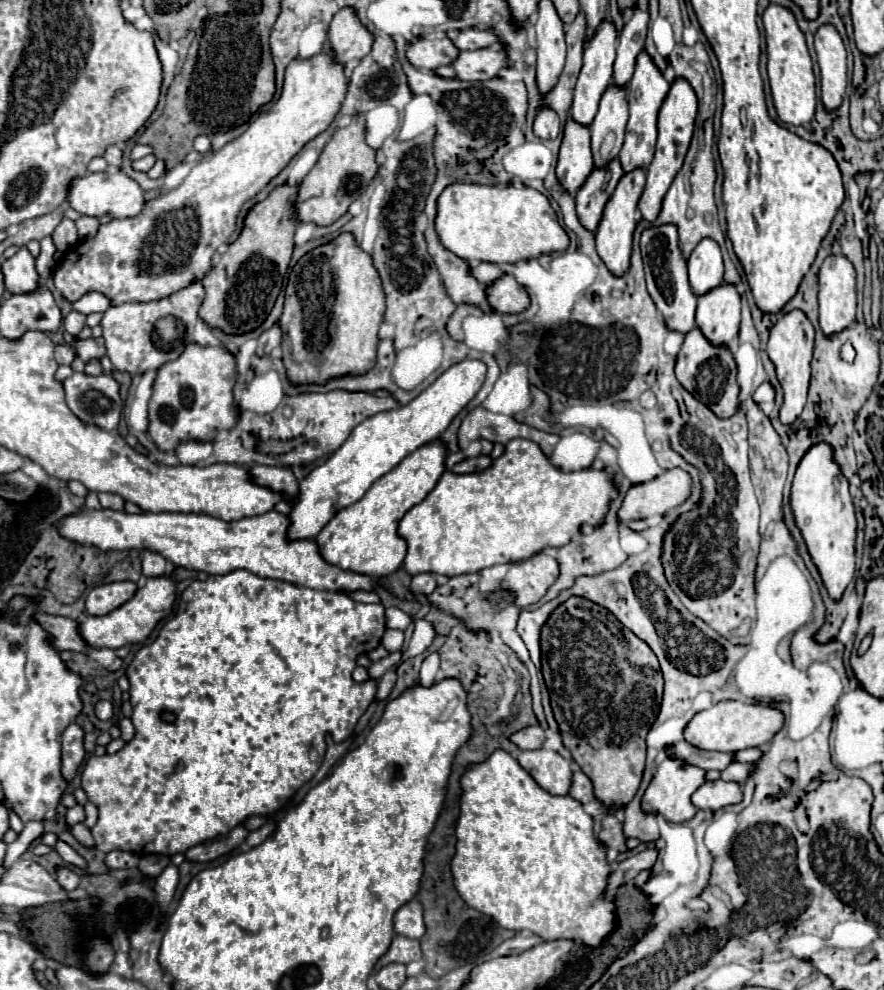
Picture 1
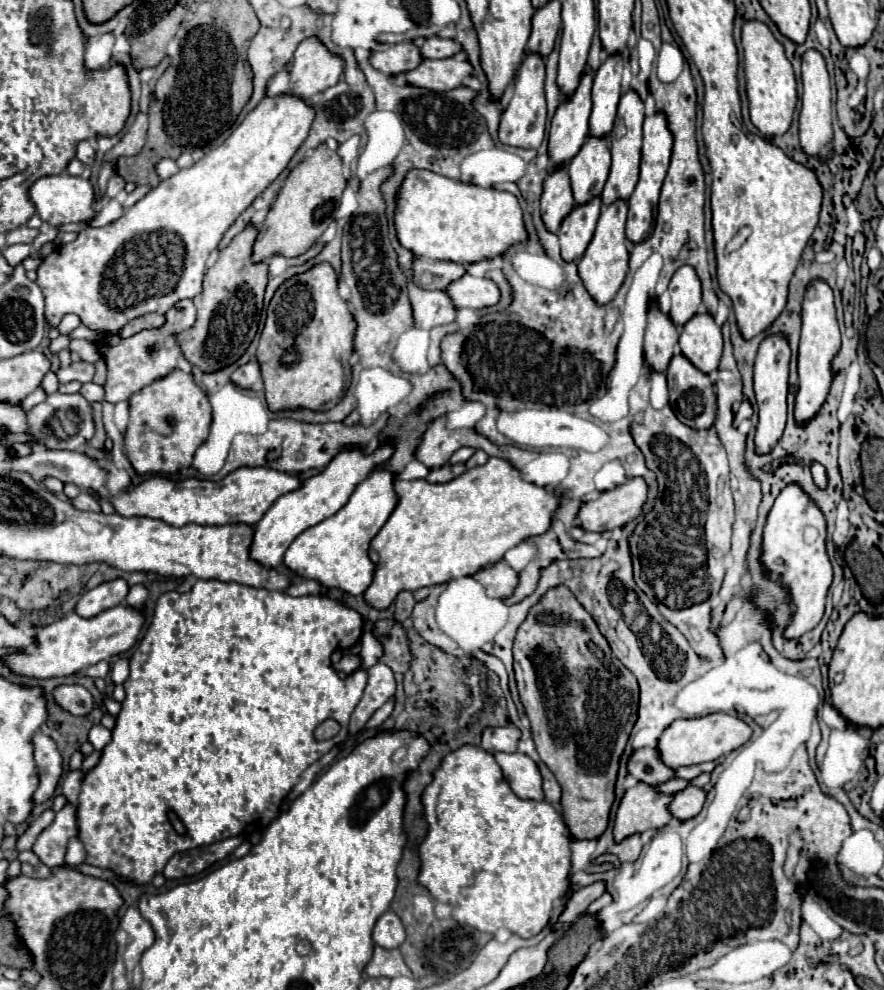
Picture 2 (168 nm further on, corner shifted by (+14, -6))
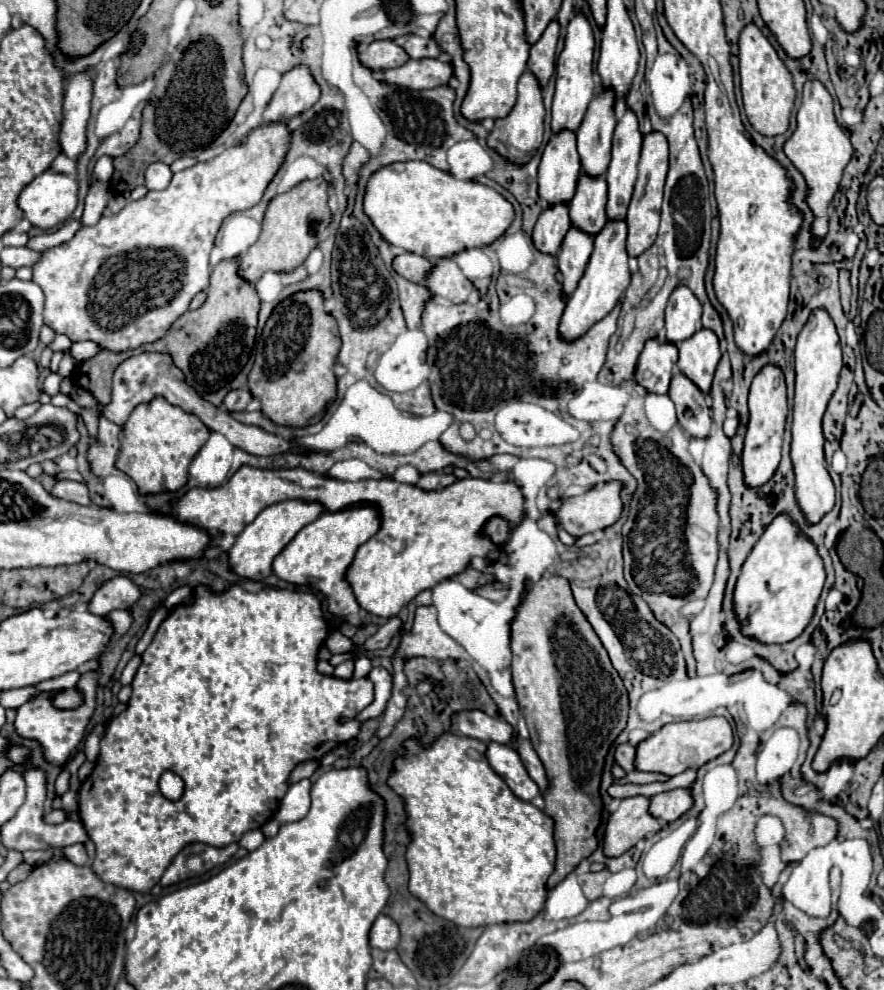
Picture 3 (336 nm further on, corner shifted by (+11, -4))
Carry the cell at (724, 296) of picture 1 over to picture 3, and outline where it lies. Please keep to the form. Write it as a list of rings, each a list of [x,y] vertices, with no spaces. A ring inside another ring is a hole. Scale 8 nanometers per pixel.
[[[709,329],[697,331],[693,337],[677,345],[679,349],[679,369],[685,377],[689,377],[705,395],[711,389],[715,367],[721,359],[719,339]]]

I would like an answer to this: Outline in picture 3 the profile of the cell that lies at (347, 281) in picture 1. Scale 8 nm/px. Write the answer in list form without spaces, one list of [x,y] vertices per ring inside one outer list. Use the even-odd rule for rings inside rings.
[[[319,291],[295,293],[279,303],[257,341],[255,365],[247,383],[251,395],[261,401],[263,415],[275,425],[285,427],[305,427],[311,421],[317,423],[337,395],[333,367],[339,345],[337,321],[323,311],[323,295]]]

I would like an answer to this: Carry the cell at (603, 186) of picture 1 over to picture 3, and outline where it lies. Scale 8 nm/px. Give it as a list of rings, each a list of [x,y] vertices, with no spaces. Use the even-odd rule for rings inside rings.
[[[569,229],[557,253],[557,267],[561,273],[561,285],[565,297],[569,297],[575,291],[579,279],[583,277],[591,251],[593,251],[593,237],[587,237],[587,233],[579,233],[579,229]]]

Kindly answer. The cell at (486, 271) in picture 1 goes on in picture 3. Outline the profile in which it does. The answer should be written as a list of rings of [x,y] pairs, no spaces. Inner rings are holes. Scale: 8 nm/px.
[[[401,253],[393,259],[391,267],[405,279],[413,281],[413,283],[421,283],[423,281],[423,273],[427,273],[427,259],[415,253]]]

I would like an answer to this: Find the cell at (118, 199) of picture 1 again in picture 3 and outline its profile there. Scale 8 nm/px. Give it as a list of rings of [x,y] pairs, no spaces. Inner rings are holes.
[[[45,171],[21,191],[17,205],[33,227],[41,231],[53,229],[77,207],[77,179]]]

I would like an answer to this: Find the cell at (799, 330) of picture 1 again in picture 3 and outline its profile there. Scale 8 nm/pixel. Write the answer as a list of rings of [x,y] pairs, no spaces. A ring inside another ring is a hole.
[[[767,365],[755,375],[751,383],[751,393],[749,393],[749,423],[747,423],[745,447],[741,455],[745,487],[761,487],[769,483],[771,477],[775,475],[781,461],[781,445],[783,445],[787,413],[789,413],[789,407],[787,407],[787,395],[785,395],[785,377],[779,367]]]

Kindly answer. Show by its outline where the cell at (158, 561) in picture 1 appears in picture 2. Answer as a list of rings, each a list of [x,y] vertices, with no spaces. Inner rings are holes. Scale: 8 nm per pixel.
[[[136,583],[130,587],[130,593],[126,597],[126,605],[132,605],[132,607],[142,607],[144,601],[148,597],[148,589],[144,583]]]

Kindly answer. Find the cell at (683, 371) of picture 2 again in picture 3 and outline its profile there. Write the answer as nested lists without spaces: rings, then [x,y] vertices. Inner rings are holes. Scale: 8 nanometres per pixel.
[[[681,373],[671,379],[669,397],[675,403],[677,419],[691,437],[707,437],[711,429],[711,409],[705,395]]]

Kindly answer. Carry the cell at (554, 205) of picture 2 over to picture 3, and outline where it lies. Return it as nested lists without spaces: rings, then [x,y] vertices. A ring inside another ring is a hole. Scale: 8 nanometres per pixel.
[[[559,203],[553,207],[547,207],[533,229],[533,245],[537,251],[547,253],[547,255],[557,255],[563,237],[569,231],[569,221],[567,221],[567,205]]]

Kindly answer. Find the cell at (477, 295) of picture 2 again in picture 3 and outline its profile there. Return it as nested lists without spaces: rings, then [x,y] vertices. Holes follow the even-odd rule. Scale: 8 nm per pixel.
[[[449,257],[433,261],[433,267],[429,269],[423,285],[435,297],[443,297],[451,303],[463,303],[469,297],[469,293],[473,291],[469,279],[465,279],[465,275],[457,267],[457,263]]]

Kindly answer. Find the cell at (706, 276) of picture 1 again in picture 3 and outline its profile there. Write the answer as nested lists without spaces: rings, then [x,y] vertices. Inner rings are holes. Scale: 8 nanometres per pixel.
[[[679,285],[679,289],[671,293],[665,311],[665,341],[677,345],[689,339],[699,329],[701,329],[701,305],[685,285]]]

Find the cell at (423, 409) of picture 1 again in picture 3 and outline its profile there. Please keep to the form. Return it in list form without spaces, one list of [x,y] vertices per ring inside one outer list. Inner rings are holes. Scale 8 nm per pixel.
[[[281,501],[275,505],[269,505],[263,509],[253,523],[249,523],[235,539],[233,547],[227,553],[229,569],[245,579],[261,581],[267,575],[271,575],[271,563],[273,559],[283,551],[283,547],[311,521],[315,521],[323,513],[323,507],[319,503],[307,503],[307,501]]]

